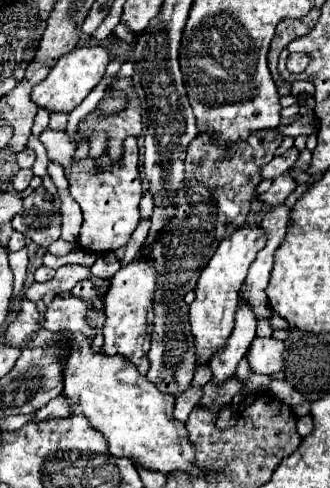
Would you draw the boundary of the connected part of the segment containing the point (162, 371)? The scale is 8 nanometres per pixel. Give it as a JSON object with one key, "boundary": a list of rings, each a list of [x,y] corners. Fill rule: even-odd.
{"boundary":[[[260,130],[258,134],[252,134],[246,142],[232,144],[232,146],[216,146],[212,138],[206,134],[198,134],[186,154],[186,182],[180,186],[178,196],[174,198],[174,206],[178,208],[176,216],[166,224],[164,232],[158,236],[156,244],[152,246],[150,254],[154,262],[158,264],[158,280],[156,280],[156,298],[154,298],[154,332],[152,332],[152,348],[148,352],[150,370],[146,378],[158,386],[158,390],[168,392],[172,396],[178,396],[186,390],[186,386],[192,382],[194,368],[196,368],[196,348],[192,340],[192,330],[188,322],[188,304],[184,302],[184,294],[196,286],[196,280],[200,276],[200,270],[208,264],[212,254],[216,252],[216,246],[222,238],[230,236],[234,228],[246,222],[246,214],[250,210],[250,202],[254,198],[254,190],[260,184],[262,176],[260,170],[266,166],[272,158],[276,148],[282,144],[282,134],[278,130]]]}

